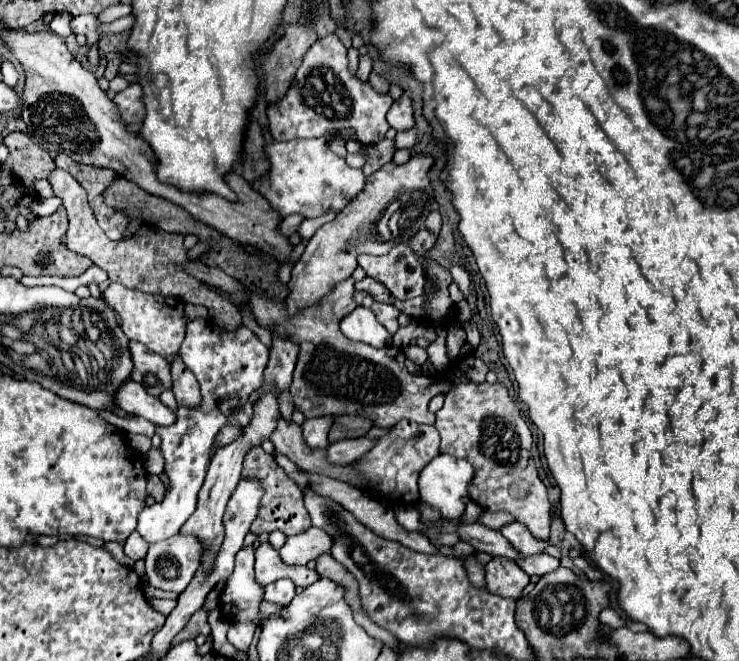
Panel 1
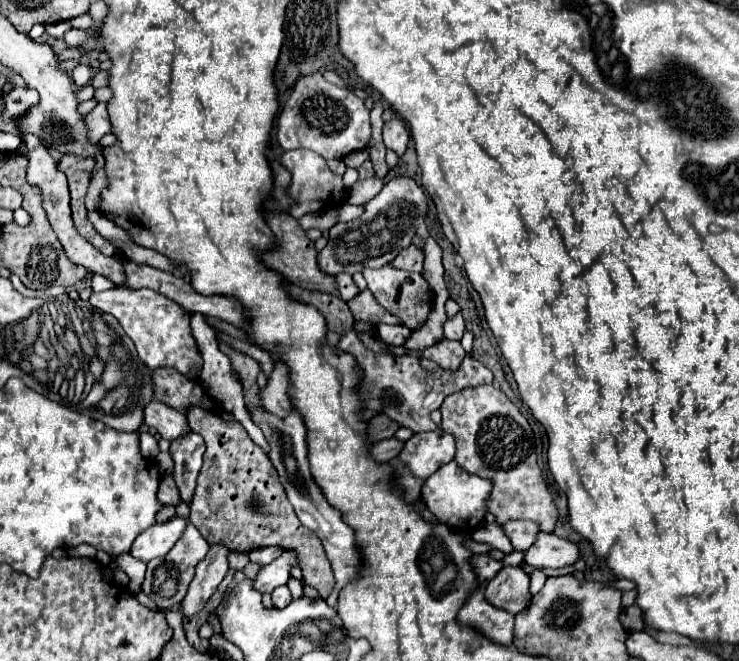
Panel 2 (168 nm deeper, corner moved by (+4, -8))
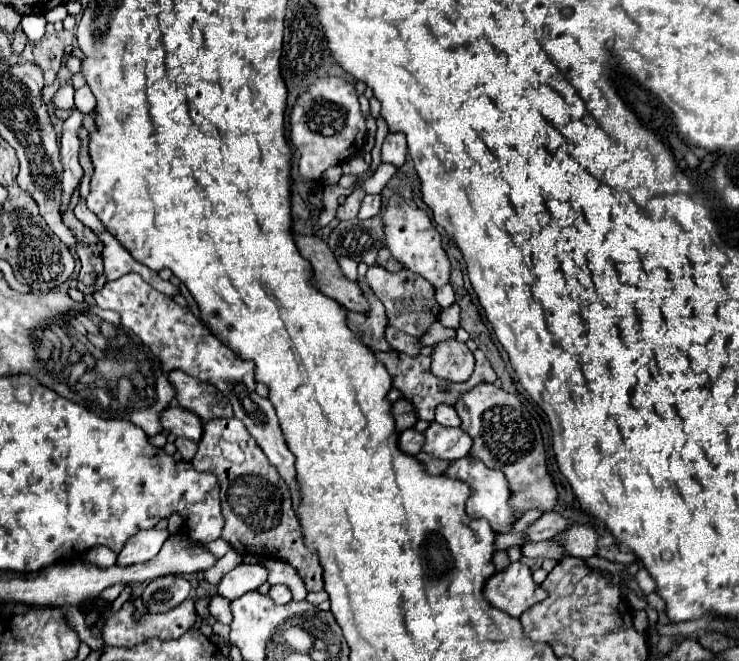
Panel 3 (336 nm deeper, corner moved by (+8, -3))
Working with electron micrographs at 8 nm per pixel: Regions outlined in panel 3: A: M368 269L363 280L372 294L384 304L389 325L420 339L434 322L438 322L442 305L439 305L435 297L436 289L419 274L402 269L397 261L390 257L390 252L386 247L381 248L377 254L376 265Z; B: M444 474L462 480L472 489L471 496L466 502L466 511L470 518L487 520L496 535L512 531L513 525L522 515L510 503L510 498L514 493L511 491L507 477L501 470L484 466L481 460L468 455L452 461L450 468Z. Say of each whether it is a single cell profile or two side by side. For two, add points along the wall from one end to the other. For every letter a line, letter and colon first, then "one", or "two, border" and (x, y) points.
A: two, border (375, 265), (389, 271), (401, 269)
B: one

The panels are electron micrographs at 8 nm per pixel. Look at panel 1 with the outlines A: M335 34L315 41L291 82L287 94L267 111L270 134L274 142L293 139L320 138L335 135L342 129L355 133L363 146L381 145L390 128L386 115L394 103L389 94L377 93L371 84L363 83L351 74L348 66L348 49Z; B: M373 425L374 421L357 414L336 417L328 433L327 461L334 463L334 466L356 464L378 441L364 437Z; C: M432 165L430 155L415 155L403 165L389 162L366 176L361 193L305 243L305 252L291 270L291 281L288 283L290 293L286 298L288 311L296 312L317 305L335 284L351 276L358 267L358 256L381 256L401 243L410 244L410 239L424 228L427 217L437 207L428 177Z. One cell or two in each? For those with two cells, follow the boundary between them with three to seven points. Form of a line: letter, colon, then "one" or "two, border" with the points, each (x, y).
A: one
B: two, border (363, 436), (340, 439), (330, 443)
C: one

